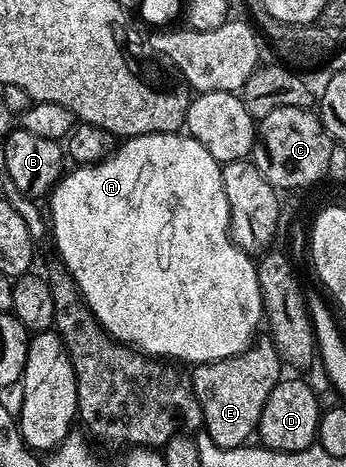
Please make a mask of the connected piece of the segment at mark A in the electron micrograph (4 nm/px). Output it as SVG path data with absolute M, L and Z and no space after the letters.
M159 131L125 138L112 154L100 162L73 166L52 188L47 202L49 201L48 211L52 214L52 235L56 238L59 262L72 274L72 279L88 303L89 309L96 314L96 319L113 340L131 345L149 357L159 357L164 361L181 359L182 362L188 363L187 365L195 365L213 363L215 359L225 359L242 353L257 338L256 326L259 323L261 326L262 323L264 298L260 296L260 282L256 276L253 256L233 242L232 233L229 231L231 207L227 203L221 168L221 164L217 163L214 157L210 157L208 150L191 135Z

